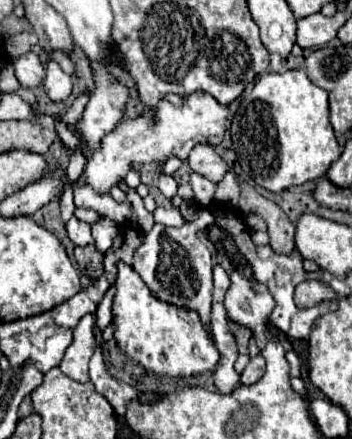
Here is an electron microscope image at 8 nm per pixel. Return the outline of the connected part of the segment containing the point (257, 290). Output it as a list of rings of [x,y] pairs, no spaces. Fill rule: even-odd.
[[[237,270],[231,272],[231,288],[225,300],[229,320],[237,322],[239,326],[251,328],[259,350],[263,350],[267,344],[263,330],[273,306],[275,300],[263,284],[243,278]]]

